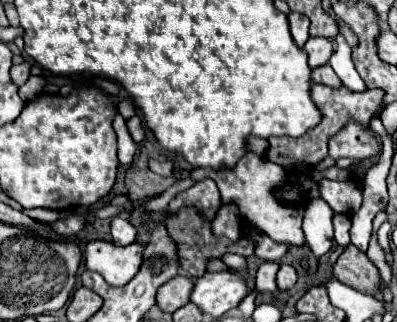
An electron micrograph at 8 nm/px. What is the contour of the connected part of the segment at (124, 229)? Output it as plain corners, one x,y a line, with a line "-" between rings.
120,217
112,219
112,243
116,245
128,245
136,241
136,227

